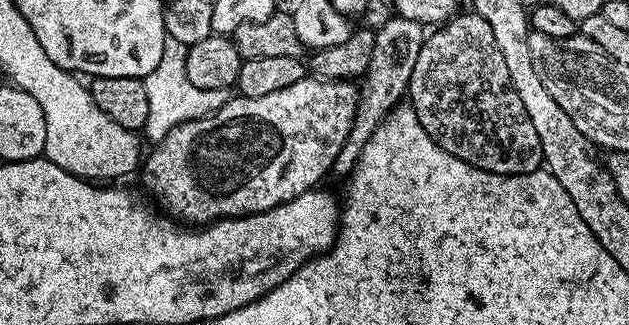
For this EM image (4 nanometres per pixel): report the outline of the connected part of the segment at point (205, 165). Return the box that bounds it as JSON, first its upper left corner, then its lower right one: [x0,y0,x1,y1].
[141,77,359,225]

